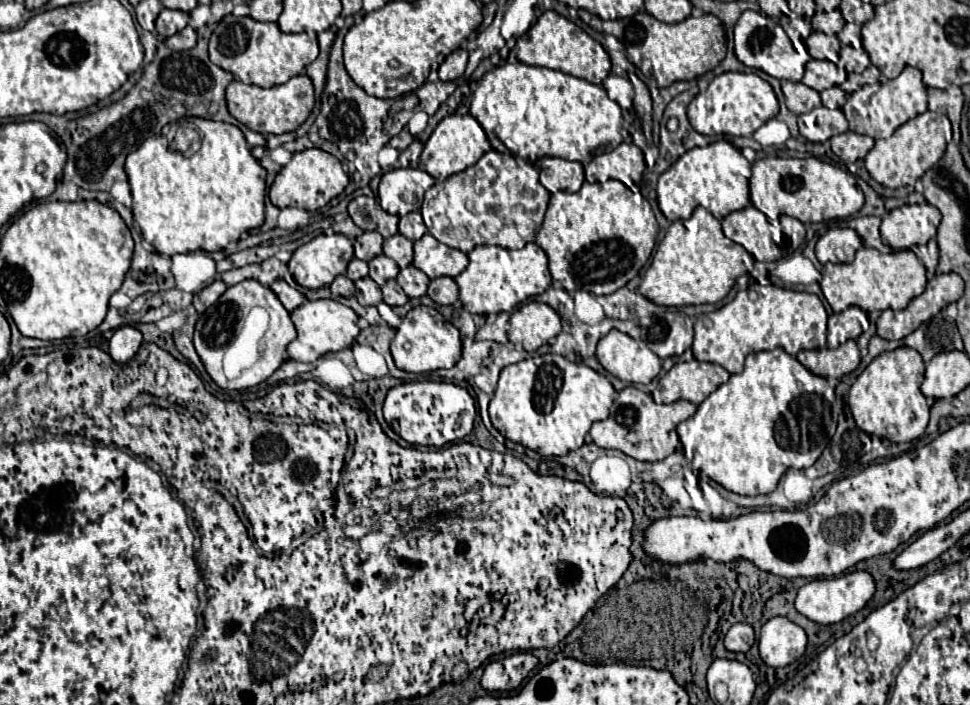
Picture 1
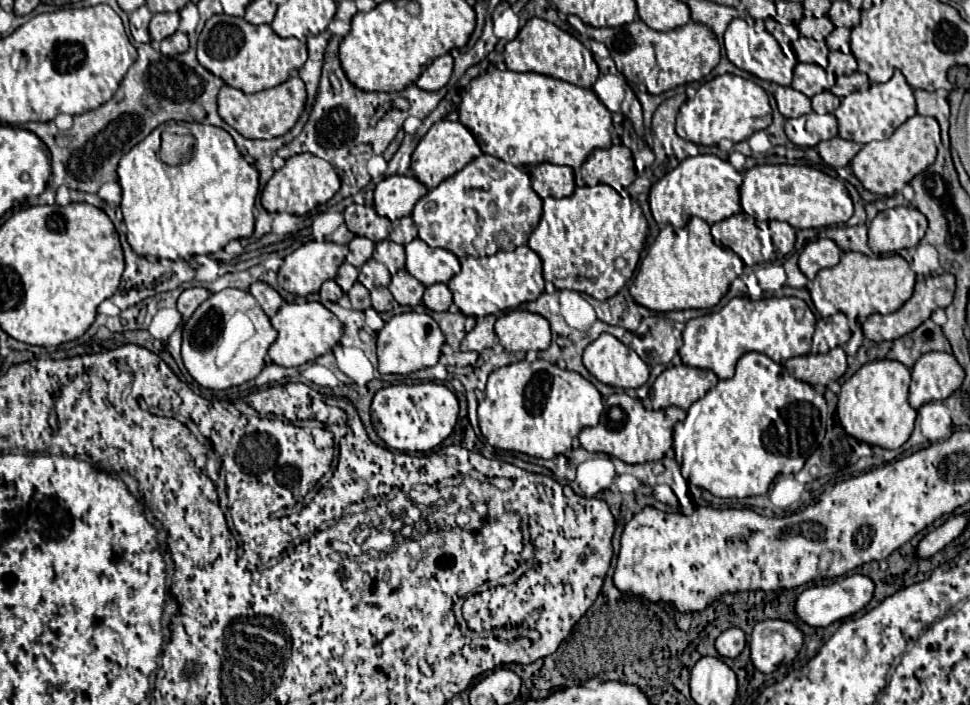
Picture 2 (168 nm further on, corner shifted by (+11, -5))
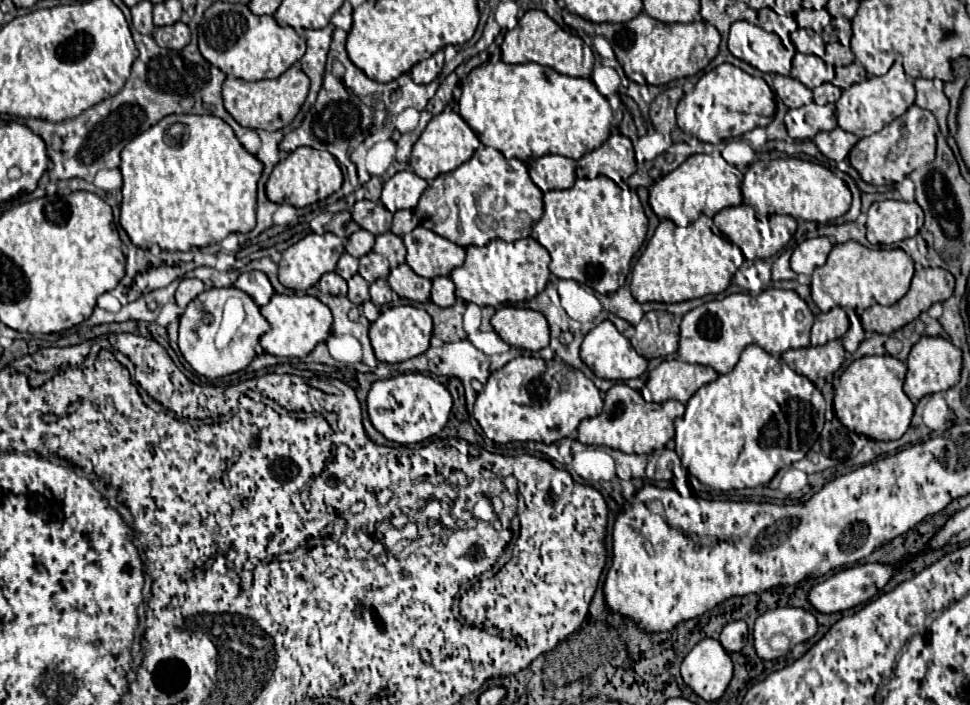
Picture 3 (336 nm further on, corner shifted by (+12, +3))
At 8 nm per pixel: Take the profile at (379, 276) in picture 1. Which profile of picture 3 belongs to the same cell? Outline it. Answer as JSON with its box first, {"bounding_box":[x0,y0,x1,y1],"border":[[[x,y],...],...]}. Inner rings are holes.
{"bounding_box":[358,252,390,282],"border":[[[370,252],[366,256],[360,258],[360,268],[358,268],[360,276],[366,280],[366,282],[376,282],[378,278],[386,280],[388,274],[390,274],[390,268],[388,268],[388,260],[376,252]]]}

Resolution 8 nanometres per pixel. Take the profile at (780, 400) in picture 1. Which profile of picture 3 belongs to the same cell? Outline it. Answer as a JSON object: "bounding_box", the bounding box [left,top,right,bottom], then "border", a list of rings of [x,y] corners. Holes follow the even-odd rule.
{"bounding_box":[675,346,824,490],"border":[[[748,346],[736,368],[730,370],[728,374],[722,374],[718,376],[714,382],[702,386],[686,404],[686,414],[675,420],[675,452],[680,457],[683,467],[688,471],[690,475],[696,476],[702,484],[710,486],[712,490],[740,490],[740,488],[754,488],[758,484],[768,484],[776,472],[782,468],[782,466],[790,466],[792,462],[796,460],[802,460],[806,456],[806,452],[812,448],[812,444],[818,440],[820,432],[822,432],[822,426],[824,426],[824,398],[820,394],[820,390],[812,383],[806,376],[800,376],[796,374],[794,370],[788,368],[788,364],[780,358],[772,358],[768,352],[764,352],[760,346]]]}

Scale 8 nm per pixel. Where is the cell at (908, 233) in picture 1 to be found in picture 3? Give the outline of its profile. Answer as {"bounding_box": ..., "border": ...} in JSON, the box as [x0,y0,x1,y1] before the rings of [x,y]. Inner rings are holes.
{"bounding_box":[866,200,924,244],"border":[[[882,200],[868,210],[866,238],[870,244],[894,244],[918,234],[924,224],[922,208],[916,202]]]}

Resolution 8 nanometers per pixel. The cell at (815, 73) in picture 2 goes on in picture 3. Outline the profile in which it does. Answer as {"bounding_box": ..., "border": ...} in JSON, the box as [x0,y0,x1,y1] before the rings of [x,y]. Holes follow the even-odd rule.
{"bounding_box":[790,54,826,88],"border":[[[796,54],[792,60],[790,76],[808,88],[816,88],[826,82],[826,64],[814,54]]]}

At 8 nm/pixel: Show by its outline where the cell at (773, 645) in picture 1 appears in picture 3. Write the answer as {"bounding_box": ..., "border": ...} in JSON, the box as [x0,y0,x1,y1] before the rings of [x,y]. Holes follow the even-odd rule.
{"bounding_box":[754,606,816,660],"border":[[[786,606],[768,610],[758,616],[754,624],[754,648],[762,660],[772,660],[778,656],[778,652],[770,648],[770,638],[774,634],[786,634],[788,638],[792,638],[792,644],[798,644],[812,638],[816,630],[816,616],[804,608]]]}

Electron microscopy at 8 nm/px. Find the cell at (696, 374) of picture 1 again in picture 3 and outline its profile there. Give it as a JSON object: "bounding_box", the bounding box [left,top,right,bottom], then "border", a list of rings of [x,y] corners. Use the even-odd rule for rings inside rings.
{"bounding_box":[640,358,718,404],"border":[[[668,358],[649,372],[648,381],[640,392],[649,403],[660,403],[672,398],[686,404],[698,388],[716,378],[718,374],[710,366],[688,364],[678,358]]]}

